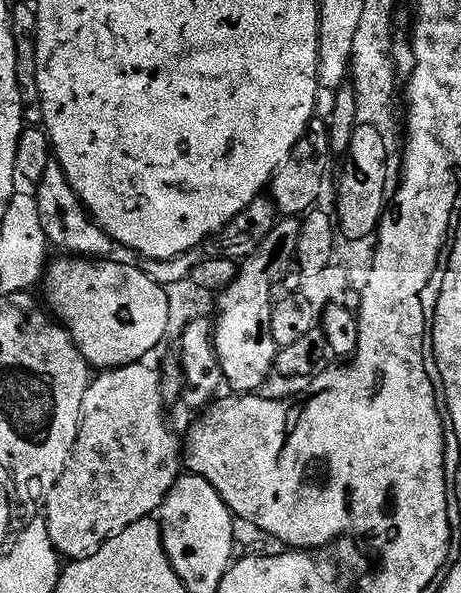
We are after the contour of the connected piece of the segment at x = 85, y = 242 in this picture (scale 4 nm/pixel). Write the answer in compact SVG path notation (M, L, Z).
M56 159L50 161L41 181L36 186L35 196L39 203L45 233L56 248L58 245L66 254L80 255L90 259L109 259L114 256L113 238L93 220L89 210L81 201L81 196L69 182L60 161Z

